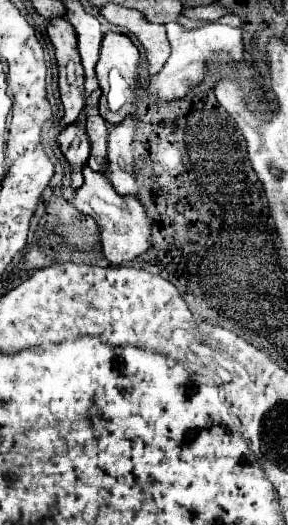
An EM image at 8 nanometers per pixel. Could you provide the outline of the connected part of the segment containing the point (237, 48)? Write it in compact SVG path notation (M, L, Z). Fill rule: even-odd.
M167 23L165 27L171 43L171 55L163 65L163 69L149 81L149 95L155 97L155 101L173 101L185 97L191 87L201 83L205 75L205 63L213 57L213 53L225 51L231 55L231 61L243 59L243 43L239 27L229 27L221 23L207 23L199 29L185 29L179 23Z

